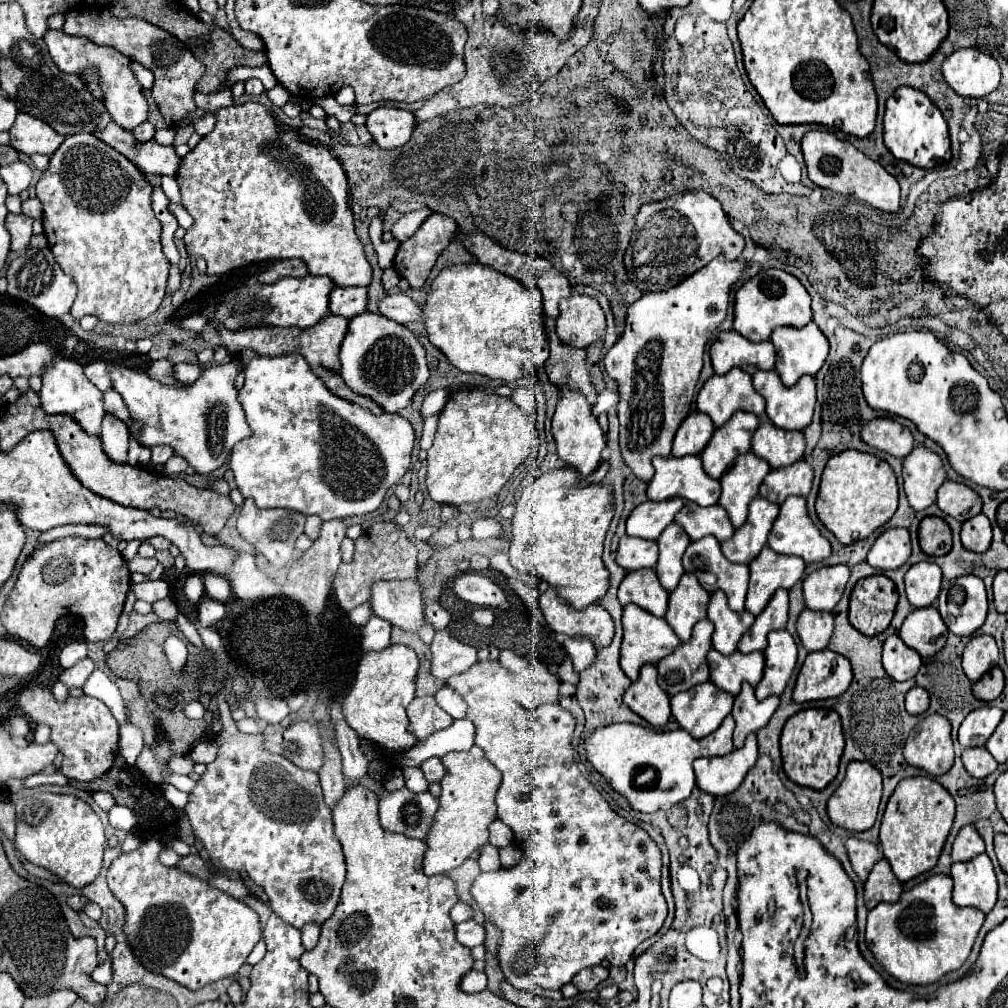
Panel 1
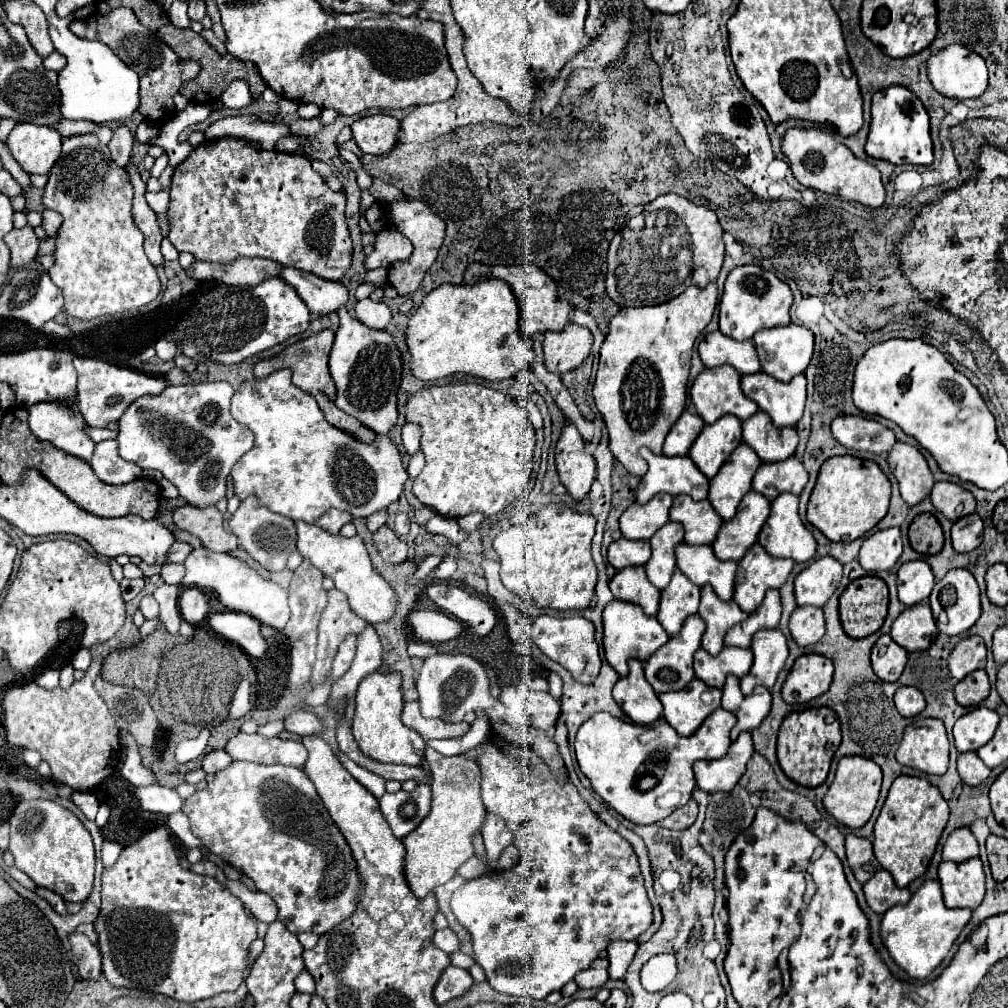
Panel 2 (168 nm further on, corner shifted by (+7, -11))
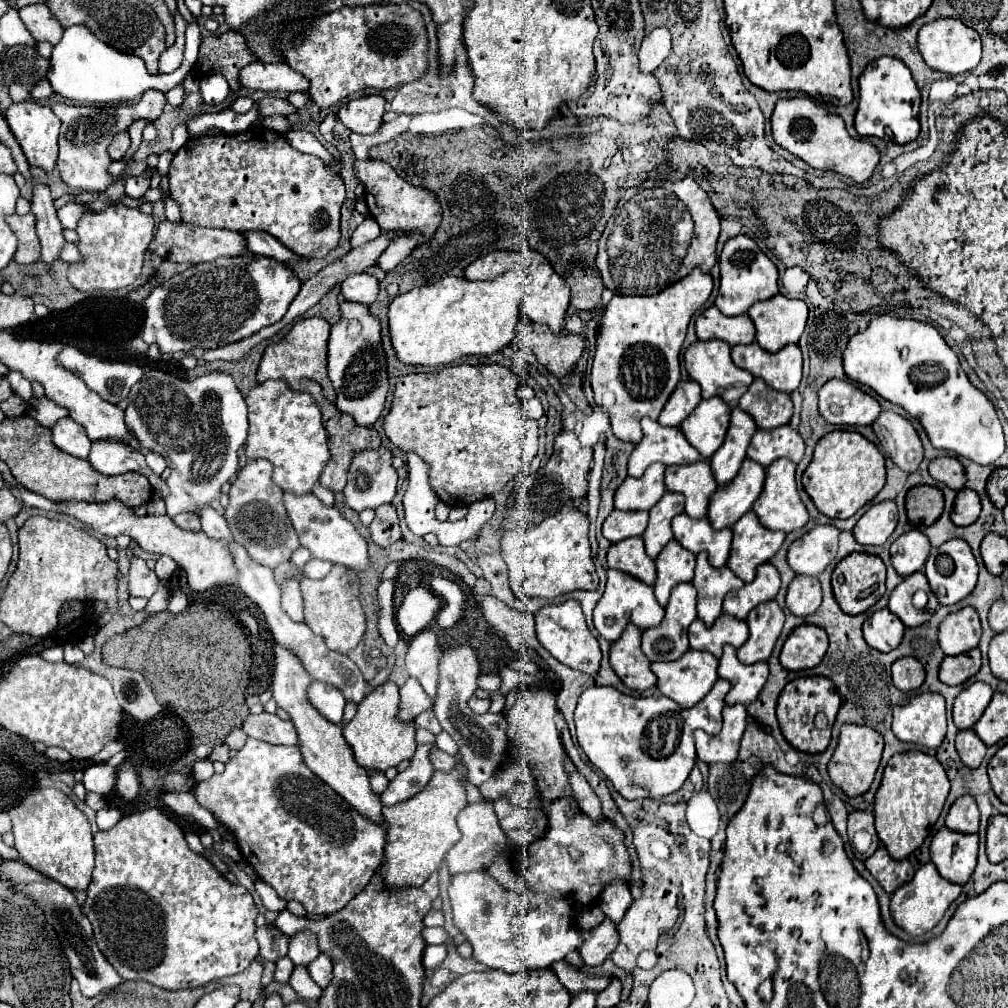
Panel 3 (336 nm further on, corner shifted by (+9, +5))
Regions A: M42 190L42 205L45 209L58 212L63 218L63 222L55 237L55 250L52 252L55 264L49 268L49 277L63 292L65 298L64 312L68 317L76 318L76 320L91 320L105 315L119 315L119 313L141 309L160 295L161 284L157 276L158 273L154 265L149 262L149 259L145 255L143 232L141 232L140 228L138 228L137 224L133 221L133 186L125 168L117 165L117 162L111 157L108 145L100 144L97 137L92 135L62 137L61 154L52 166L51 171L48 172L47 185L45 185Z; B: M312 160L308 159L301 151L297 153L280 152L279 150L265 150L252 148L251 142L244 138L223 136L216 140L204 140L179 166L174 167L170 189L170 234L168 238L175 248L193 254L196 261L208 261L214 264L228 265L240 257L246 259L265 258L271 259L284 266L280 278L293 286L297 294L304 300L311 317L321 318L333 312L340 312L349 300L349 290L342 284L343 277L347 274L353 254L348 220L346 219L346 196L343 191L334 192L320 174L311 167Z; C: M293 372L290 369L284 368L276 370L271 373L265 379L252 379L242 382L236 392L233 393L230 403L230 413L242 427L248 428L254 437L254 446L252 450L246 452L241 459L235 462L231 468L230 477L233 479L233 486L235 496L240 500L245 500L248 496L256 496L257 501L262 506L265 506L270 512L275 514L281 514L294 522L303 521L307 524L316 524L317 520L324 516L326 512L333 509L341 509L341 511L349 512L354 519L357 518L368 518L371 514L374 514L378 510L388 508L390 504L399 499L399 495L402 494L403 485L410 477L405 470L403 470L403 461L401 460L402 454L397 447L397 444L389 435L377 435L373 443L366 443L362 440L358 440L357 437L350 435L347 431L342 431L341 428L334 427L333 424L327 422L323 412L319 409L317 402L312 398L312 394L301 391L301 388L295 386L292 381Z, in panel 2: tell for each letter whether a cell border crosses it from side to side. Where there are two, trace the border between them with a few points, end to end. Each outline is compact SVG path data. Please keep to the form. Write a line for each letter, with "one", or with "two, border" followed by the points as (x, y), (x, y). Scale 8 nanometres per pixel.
A: one
B: two, border (284, 267), (295, 267), (310, 271), (330, 281), (341, 282)
C: one

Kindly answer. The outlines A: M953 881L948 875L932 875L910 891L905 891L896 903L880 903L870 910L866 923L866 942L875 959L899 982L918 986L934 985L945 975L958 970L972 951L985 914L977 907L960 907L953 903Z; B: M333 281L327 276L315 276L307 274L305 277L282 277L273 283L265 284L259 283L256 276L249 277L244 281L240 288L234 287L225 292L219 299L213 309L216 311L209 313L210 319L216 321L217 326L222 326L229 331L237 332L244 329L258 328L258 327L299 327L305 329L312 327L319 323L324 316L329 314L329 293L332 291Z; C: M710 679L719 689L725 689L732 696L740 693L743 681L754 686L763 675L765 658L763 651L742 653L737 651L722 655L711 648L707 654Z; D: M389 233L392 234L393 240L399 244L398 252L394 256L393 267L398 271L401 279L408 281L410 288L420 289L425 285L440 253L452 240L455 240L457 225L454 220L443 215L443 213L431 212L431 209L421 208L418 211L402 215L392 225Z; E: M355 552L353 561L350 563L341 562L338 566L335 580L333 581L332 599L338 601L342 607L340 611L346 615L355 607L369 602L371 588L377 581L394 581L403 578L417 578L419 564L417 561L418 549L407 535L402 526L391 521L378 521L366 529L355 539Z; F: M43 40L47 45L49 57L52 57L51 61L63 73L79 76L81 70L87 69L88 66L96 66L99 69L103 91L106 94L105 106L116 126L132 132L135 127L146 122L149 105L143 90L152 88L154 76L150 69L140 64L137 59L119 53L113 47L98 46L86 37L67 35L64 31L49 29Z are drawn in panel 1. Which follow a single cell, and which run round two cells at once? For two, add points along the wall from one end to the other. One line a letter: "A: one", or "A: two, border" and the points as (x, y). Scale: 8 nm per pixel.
A: one
B: one
C: one
D: two, border (430, 211), (419, 227), (399, 244)
E: one
F: two, border (129, 58), (128, 68), (136, 82), (143, 89)

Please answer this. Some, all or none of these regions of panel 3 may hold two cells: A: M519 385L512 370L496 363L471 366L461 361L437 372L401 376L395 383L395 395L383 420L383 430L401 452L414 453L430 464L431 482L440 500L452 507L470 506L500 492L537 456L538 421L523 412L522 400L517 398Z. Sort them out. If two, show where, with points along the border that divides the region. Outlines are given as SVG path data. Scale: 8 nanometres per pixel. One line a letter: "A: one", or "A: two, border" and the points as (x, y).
A: one

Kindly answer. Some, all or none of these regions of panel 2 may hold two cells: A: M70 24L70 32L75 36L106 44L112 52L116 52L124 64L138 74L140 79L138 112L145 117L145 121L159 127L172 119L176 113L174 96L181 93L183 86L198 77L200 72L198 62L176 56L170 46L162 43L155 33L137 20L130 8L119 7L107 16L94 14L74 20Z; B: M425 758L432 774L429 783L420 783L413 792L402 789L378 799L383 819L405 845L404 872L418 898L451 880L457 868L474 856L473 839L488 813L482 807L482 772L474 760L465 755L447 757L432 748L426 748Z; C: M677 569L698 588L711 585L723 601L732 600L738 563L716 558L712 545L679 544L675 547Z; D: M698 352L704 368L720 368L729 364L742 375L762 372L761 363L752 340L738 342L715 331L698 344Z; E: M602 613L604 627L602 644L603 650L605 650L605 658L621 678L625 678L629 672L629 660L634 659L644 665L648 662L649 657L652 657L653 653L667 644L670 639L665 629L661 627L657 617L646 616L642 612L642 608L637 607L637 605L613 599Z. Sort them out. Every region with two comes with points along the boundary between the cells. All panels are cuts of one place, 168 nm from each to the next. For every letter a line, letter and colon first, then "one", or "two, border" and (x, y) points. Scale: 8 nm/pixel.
A: one
B: two, border (429, 783), (431, 789), (431, 806), (429, 811), (403, 840)
C: one
D: one
E: one

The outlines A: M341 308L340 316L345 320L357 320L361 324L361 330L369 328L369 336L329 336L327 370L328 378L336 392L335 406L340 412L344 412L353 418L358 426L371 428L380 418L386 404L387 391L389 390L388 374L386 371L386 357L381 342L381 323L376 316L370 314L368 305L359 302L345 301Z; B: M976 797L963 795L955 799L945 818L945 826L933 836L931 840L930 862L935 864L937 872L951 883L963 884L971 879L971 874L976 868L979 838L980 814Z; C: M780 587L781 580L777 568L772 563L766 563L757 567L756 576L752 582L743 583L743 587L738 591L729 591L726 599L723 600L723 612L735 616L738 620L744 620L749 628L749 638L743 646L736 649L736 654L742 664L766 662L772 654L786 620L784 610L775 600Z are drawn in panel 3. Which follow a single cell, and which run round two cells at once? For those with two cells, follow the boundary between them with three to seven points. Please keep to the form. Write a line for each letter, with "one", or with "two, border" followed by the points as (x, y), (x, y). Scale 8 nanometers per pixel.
A: one
B: two, border (944, 826), (963, 833), (976, 833)
C: two, border (774, 599), (762, 600), (749, 612), (744, 621)

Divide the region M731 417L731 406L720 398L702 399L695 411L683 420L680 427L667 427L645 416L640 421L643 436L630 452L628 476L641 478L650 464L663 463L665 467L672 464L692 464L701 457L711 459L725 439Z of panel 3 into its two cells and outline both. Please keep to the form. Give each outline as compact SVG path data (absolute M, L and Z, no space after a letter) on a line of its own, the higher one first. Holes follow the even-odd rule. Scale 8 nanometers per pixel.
M702 399L695 411L680 424L680 429L704 459L711 459L723 444L730 417L731 406L724 400Z
M645 416L640 421L643 436L630 452L628 476L641 478L650 464L692 464L701 459L699 452L689 444L680 427L667 427Z

